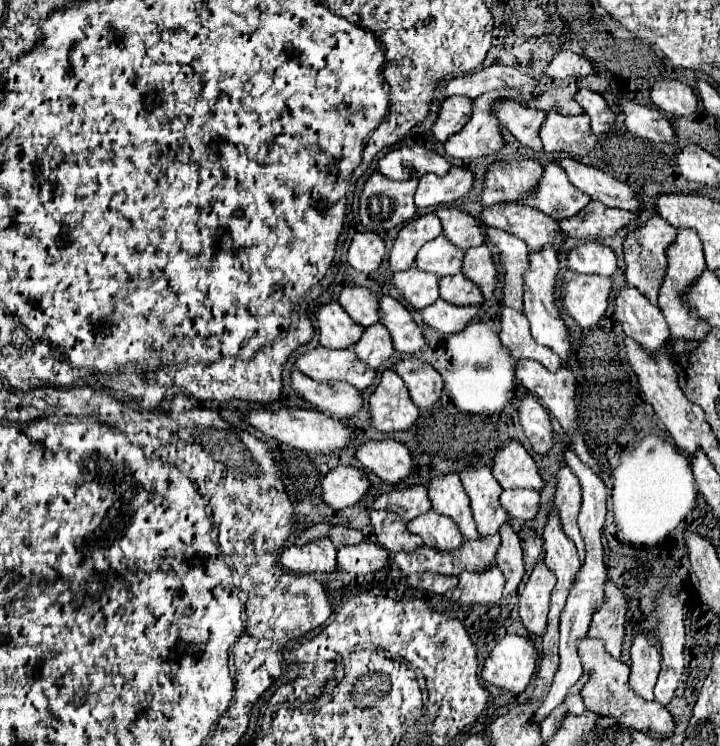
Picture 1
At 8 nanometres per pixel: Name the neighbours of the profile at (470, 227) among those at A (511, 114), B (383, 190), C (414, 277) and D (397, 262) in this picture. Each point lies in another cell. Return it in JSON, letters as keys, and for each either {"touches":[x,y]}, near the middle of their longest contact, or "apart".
{"A":"apart","B":"apart","C":"apart","D":{"touches":[439,219]}}

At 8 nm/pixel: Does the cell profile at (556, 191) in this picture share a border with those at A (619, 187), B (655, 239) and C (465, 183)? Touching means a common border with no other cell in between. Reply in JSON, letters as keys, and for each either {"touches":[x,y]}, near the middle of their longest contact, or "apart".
{"A":{"touches":[571,182]},"B":"apart","C":"apart"}

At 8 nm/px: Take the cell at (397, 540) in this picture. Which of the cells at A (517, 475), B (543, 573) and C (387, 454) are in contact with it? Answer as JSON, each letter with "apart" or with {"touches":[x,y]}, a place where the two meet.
{"A":"apart","B":"apart","C":"apart"}

